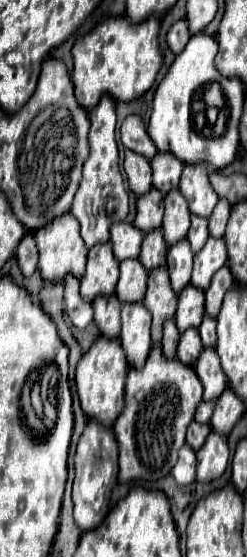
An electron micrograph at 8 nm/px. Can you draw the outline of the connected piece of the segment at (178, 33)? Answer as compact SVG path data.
M185 18L183 20L177 20L171 26L171 30L167 32L167 44L169 44L169 48L171 48L173 54L183 52L183 48L189 42L189 38L191 38L191 34L189 34L189 26L187 26L187 20Z

